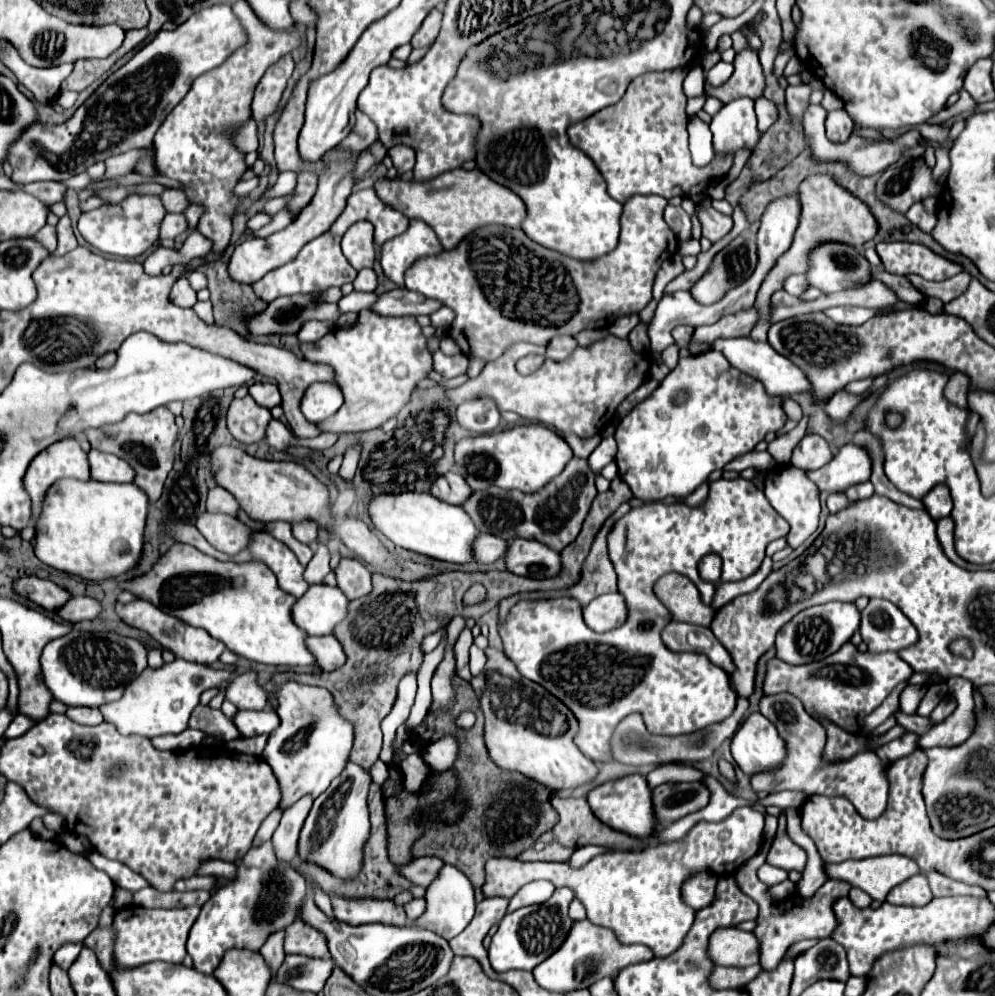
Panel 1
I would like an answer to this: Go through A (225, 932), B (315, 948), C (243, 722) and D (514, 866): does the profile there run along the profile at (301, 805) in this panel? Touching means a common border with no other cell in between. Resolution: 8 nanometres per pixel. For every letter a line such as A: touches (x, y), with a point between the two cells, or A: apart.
A: touches (279, 856)
B: apart
C: apart
D: apart

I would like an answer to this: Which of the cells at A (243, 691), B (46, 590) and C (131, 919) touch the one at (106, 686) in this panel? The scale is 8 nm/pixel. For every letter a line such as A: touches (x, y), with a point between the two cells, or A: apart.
A: apart
B: apart
C: apart

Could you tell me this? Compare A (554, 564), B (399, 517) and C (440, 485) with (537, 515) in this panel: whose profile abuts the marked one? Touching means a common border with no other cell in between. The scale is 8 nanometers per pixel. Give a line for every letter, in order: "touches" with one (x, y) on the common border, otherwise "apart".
A: touches (538, 541)
B: touches (471, 518)
C: touches (467, 499)

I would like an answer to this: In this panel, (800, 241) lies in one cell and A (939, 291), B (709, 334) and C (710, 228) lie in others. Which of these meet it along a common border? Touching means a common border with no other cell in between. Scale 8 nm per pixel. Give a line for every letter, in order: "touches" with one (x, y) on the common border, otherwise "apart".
A: apart
B: touches (755, 321)
C: apart

